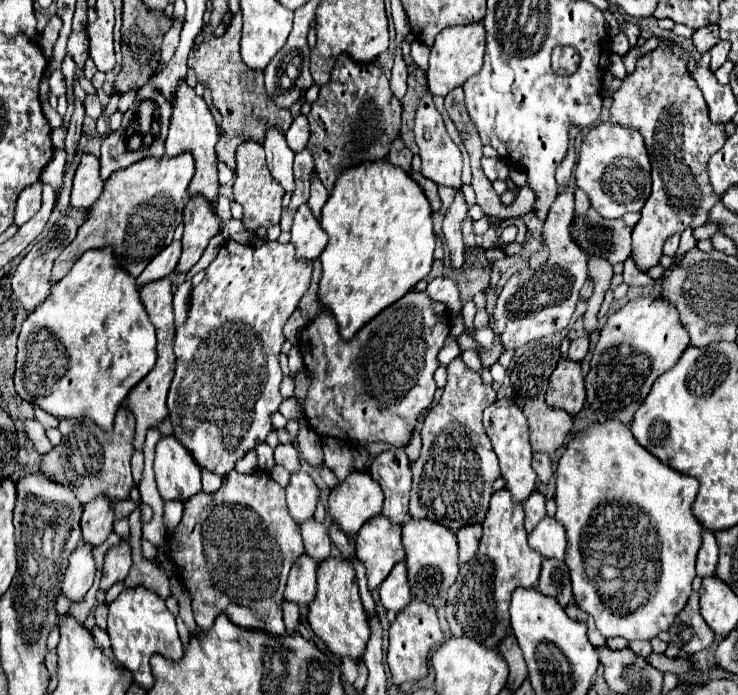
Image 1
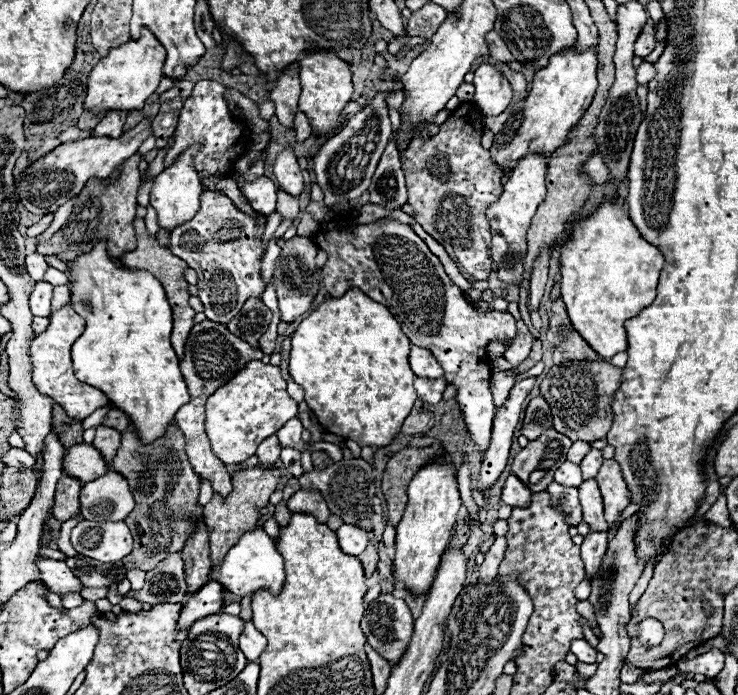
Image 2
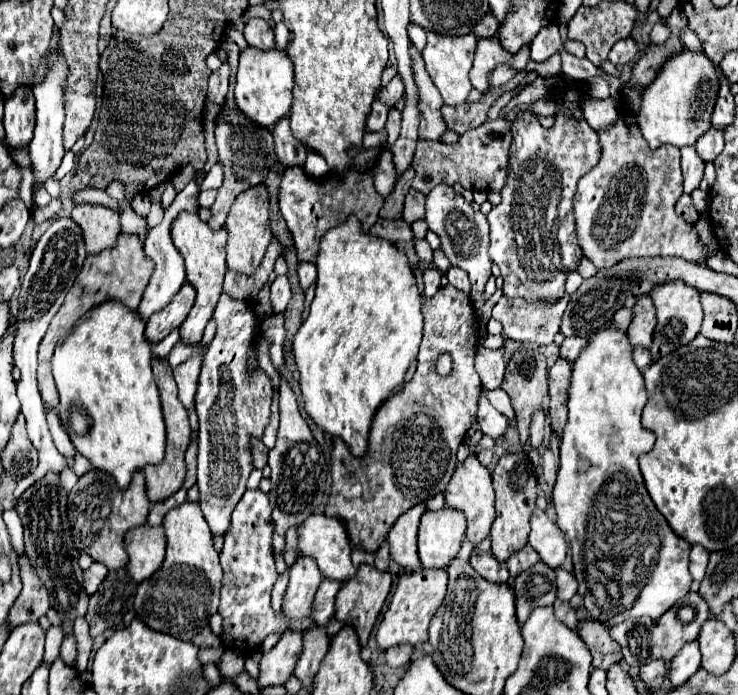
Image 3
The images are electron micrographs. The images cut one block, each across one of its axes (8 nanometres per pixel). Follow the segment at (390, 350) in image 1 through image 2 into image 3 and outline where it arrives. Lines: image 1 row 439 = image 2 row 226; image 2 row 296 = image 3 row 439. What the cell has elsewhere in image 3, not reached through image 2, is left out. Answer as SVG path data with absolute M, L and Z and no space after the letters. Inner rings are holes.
M448 284L440 288L432 298L424 300L422 314L424 314L424 338L418 354L418 370L414 378L408 384L404 384L400 392L390 396L376 412L366 456L354 458L348 452L348 448L344 448L344 442L334 440L332 470L330 470L332 490L324 514L342 520L352 546L362 548L366 552L376 552L380 548L380 544L386 540L392 524L398 520L400 514L404 514L416 504L428 502L438 492L446 490L456 470L458 446L464 442L466 432L476 420L482 384L480 376L474 370L474 354L478 348L478 318L470 302L470 296ZM440 354L452 356L452 372L448 376L436 374L436 360Z

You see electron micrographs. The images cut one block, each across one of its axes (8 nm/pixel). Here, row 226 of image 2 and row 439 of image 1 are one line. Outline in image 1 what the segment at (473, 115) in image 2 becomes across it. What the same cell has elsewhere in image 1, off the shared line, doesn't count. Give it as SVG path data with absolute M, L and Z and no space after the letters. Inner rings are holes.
M462 358L452 360L448 366L448 384L444 388L444 394L440 402L426 414L424 428L422 428L422 454L412 464L414 480L412 480L412 500L410 500L410 516L420 520L428 518L438 524L444 524L452 532L456 532L462 526L468 524L482 524L488 512L490 496L492 496L492 484L500 476L498 458L492 450L490 438L484 432L482 426L482 412L496 400L496 392L492 386L484 384L480 374L470 370Z

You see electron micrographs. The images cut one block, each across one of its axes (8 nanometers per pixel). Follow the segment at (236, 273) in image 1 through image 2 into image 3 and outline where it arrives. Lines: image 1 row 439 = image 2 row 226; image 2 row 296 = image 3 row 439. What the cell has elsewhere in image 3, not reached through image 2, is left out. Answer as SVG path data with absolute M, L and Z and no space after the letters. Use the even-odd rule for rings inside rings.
M222 294L214 310L218 332L206 350L202 372L196 390L196 412L200 420L200 450L198 450L198 488L200 508L212 530L212 536L224 536L230 526L232 510L246 492L246 480L252 472L250 438L262 438L264 426L270 418L272 386L270 378L256 370L254 376L246 372L248 348L258 334L258 320L252 304L246 300L232 300Z

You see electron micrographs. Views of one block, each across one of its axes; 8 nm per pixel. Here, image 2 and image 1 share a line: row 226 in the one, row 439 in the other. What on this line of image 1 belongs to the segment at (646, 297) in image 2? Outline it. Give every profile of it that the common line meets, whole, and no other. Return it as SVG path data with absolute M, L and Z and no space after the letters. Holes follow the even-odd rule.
M620 420L596 422L588 428L584 428L582 432L578 432L570 440L566 452L562 454L562 458L558 460L558 466L556 466L556 498L554 498L556 500L556 520L566 528L566 538L568 538L566 566L570 568L570 580L572 580L576 604L580 610L588 612L596 620L596 628L606 638L622 636L626 640L650 640L658 632L668 630L672 620L676 618L676 614L688 602L688 596L692 594L692 580L696 576L694 562L696 562L696 554L700 550L700 536L704 530L690 510L692 502L696 498L696 492L698 492L698 482L694 478L688 478L688 476L672 470L668 464L662 464L654 454L650 454L646 448L642 448L636 442L630 426L622 424Z

